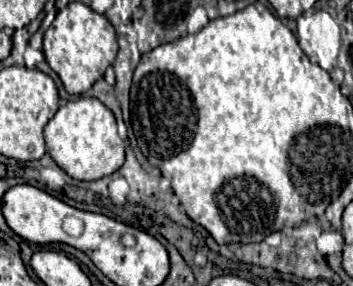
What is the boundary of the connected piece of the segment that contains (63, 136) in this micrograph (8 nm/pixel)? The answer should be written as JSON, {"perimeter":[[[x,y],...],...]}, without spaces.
{"perimeter":[[[80,97],[60,105],[44,129],[50,157],[78,181],[96,181],[116,173],[124,163],[124,141],[118,135],[114,113],[96,97]]]}

